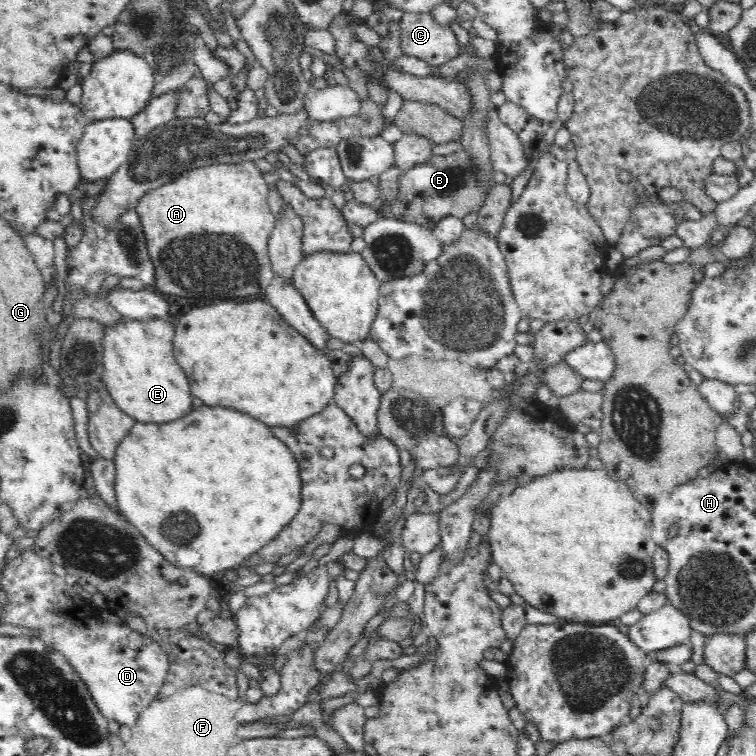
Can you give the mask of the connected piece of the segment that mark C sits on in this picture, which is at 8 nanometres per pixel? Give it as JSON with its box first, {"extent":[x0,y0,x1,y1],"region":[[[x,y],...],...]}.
{"extent":[400,13,460,68],"region":[[[404,13],[400,21],[400,48],[414,58],[439,68],[460,54],[460,43],[450,25],[442,25],[432,13]]]}

